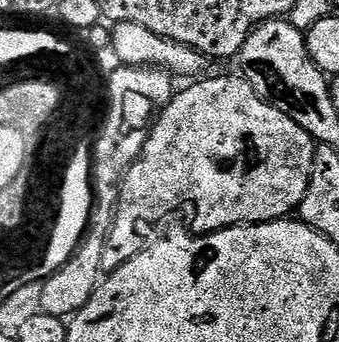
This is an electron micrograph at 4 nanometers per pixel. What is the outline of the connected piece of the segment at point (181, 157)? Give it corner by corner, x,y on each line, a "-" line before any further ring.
222,75
219,79
206,78
202,77
191,82
194,84
191,87
184,88
183,91
181,88
174,98
162,108
151,126
150,136
146,139
144,149
138,155
136,162
122,176
122,188
118,191
118,208
104,245
103,272
115,271
120,269
120,265
132,261
132,257
136,257
136,253
140,253
148,246
146,226
149,223
158,223
161,219
168,218
173,211
178,211
181,207
191,207
194,210
194,224
192,224
192,227
197,234
210,235
213,231
219,231
225,227
245,227
247,223
270,223
273,219
285,219
293,216
297,212
298,206
304,201
304,193
308,189
310,174
314,168
314,149
316,146
314,138
304,129
300,129
300,125
296,125
296,121
292,121
292,117
280,113
280,109
276,109
266,99
257,95
252,89
252,85
247,83
245,79
241,77
233,79
230,75

